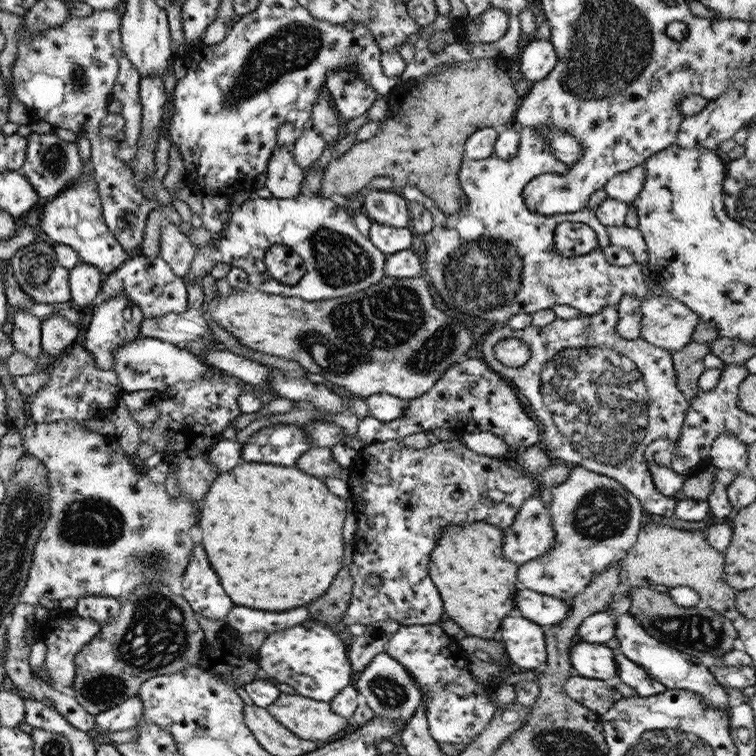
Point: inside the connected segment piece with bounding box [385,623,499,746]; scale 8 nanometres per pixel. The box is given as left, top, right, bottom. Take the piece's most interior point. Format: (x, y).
(457, 709)

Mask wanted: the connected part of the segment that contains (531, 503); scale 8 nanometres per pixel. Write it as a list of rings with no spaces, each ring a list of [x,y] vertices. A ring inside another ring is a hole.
[[[530,496],[522,502],[514,522],[504,529],[502,555],[522,565],[548,554],[552,548],[552,515],[540,496]]]

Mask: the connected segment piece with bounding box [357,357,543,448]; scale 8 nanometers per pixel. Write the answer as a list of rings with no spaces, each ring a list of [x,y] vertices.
[[[476,357],[450,366],[426,394],[409,400],[406,412],[398,420],[379,421],[372,416],[362,419],[358,423],[357,436],[366,444],[374,441],[402,441],[404,436],[434,428],[455,428],[461,435],[492,432],[516,448],[528,448],[540,443],[543,436],[542,429],[529,416],[524,400],[518,395],[516,388],[498,372],[490,369],[482,358]]]

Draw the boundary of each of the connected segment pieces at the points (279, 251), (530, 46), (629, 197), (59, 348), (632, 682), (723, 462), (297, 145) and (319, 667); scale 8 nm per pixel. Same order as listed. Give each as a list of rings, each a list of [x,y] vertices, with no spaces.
[[[283,245],[272,246],[264,256],[267,271],[285,285],[294,285],[305,272],[301,256]]]
[[[532,39],[520,51],[520,71],[534,85],[544,80],[558,62],[558,55],[551,40]]]
[[[641,165],[614,176],[604,190],[608,194],[608,199],[632,204],[638,194],[643,192],[645,181],[645,167]]]
[[[55,315],[44,319],[41,322],[41,347],[47,359],[61,356],[66,348],[70,348],[80,339],[80,332],[63,317]]]
[[[615,650],[615,658],[618,666],[618,681],[632,687],[638,697],[650,698],[658,694],[667,692],[667,687],[654,680],[639,665],[623,656],[619,650]]]
[[[728,431],[720,433],[709,451],[709,460],[716,468],[732,471],[734,475],[748,474],[747,444]]]
[[[310,124],[304,126],[304,130],[291,148],[296,160],[295,164],[303,171],[303,174],[314,166],[326,146],[328,143]]]
[[[316,620],[268,634],[258,650],[262,675],[292,687],[297,694],[329,703],[353,681],[346,644],[332,627]]]

